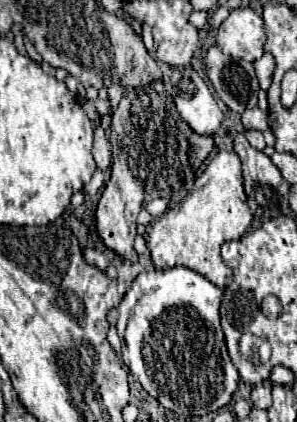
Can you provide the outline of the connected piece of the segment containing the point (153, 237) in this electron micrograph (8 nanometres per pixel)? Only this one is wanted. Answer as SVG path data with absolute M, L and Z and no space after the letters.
M219 151L207 169L195 181L189 197L181 203L179 213L165 213L147 229L147 247L157 269L171 269L177 265L189 267L207 277L217 287L225 289L231 283L231 271L223 263L219 249L225 241L241 237L253 220L243 191L241 161L233 151Z

